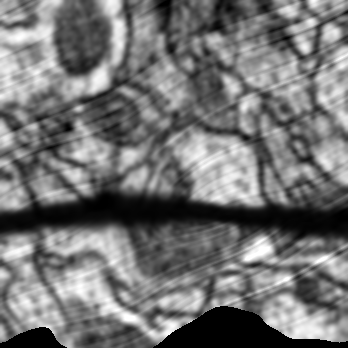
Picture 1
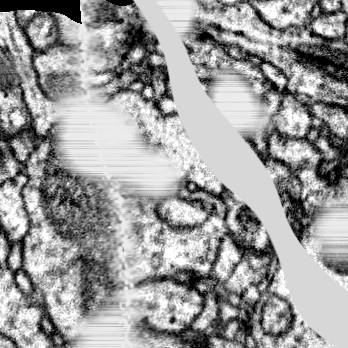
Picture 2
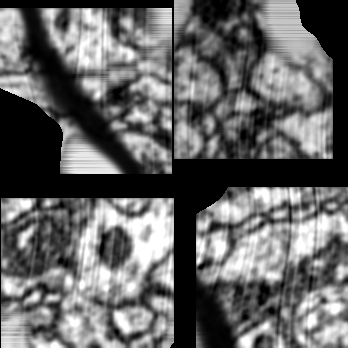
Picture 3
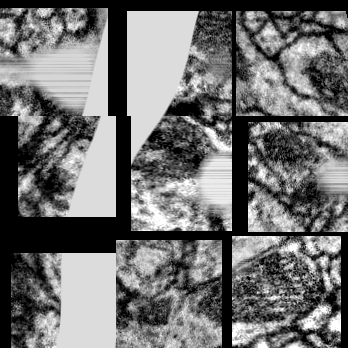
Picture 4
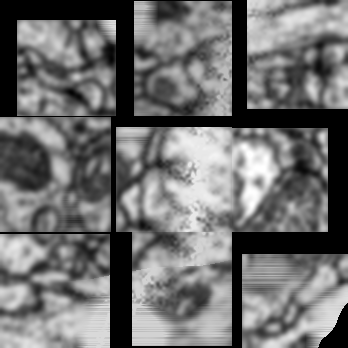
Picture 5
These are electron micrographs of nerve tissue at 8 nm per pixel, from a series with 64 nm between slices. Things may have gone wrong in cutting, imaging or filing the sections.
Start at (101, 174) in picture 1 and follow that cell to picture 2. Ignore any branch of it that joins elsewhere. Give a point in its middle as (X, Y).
(244, 275)

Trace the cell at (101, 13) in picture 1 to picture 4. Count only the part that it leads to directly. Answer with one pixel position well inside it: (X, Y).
(0, 97)

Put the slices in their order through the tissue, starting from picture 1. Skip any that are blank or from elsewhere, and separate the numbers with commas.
1, 5, 2, 3, 4

